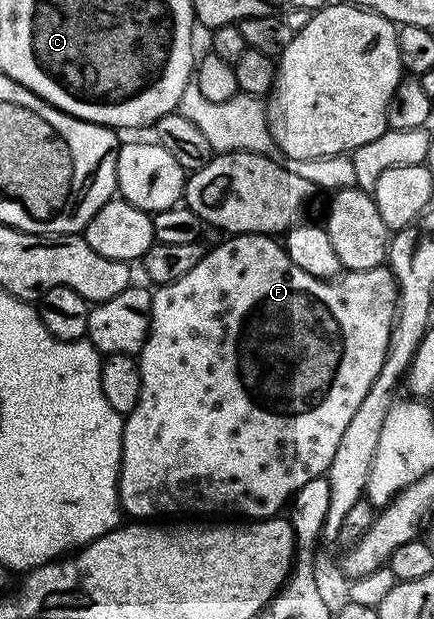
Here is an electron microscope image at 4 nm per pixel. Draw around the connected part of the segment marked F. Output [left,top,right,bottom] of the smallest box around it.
[118,234,398,520]

